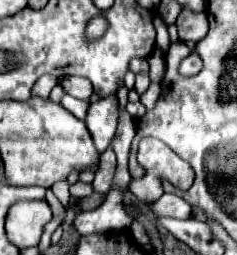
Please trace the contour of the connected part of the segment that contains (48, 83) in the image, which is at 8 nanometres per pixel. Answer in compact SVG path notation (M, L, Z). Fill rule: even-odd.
M45 74L45 76L41 76L41 78L35 82L31 94L37 96L37 98L47 98L49 92L51 92L51 88L53 88L57 82L59 82L59 80L57 80L55 76L47 76L47 74Z

